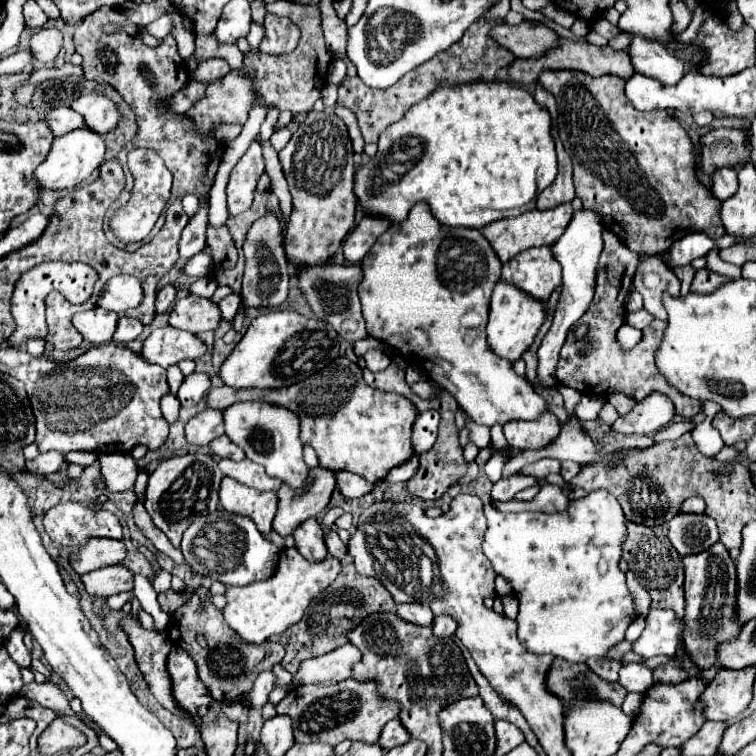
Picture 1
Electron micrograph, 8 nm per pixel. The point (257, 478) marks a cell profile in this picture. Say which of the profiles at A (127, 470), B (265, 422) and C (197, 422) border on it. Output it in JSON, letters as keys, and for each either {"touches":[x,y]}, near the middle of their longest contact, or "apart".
{"A":"apart","B":{"touches":[264,469]},"C":"apart"}

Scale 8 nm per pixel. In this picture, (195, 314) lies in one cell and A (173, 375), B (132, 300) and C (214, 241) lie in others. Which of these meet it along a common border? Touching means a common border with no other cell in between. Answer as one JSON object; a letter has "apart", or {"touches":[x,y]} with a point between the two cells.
{"A":"apart","B":"apart","C":"apart"}

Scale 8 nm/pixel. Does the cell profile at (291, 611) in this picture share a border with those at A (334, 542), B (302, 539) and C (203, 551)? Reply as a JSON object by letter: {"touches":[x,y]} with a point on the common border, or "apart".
{"A":{"touches":[336,558]},"B":{"touches":[307,559]},"C":{"touches":[259,580]}}

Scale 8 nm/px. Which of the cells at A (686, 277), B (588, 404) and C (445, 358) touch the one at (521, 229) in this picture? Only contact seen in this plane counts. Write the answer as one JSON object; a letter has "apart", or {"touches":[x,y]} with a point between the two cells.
{"A":"apart","B":"apart","C":{"touches":[490,245]}}

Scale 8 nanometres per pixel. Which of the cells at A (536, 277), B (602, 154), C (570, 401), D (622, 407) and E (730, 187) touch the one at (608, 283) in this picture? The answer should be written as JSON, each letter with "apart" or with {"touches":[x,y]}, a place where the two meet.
{"A":"apart","B":{"touches":[622,241]},"C":{"touches":[570,387]},"D":{"touches":[624,394]},"E":"apart"}

